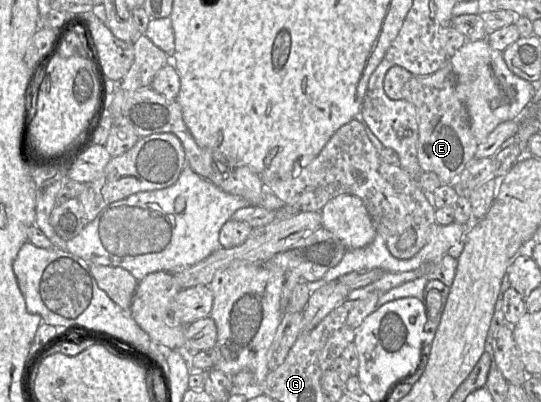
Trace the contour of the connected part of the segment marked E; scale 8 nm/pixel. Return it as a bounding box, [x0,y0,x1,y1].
[384,61,477,184]

